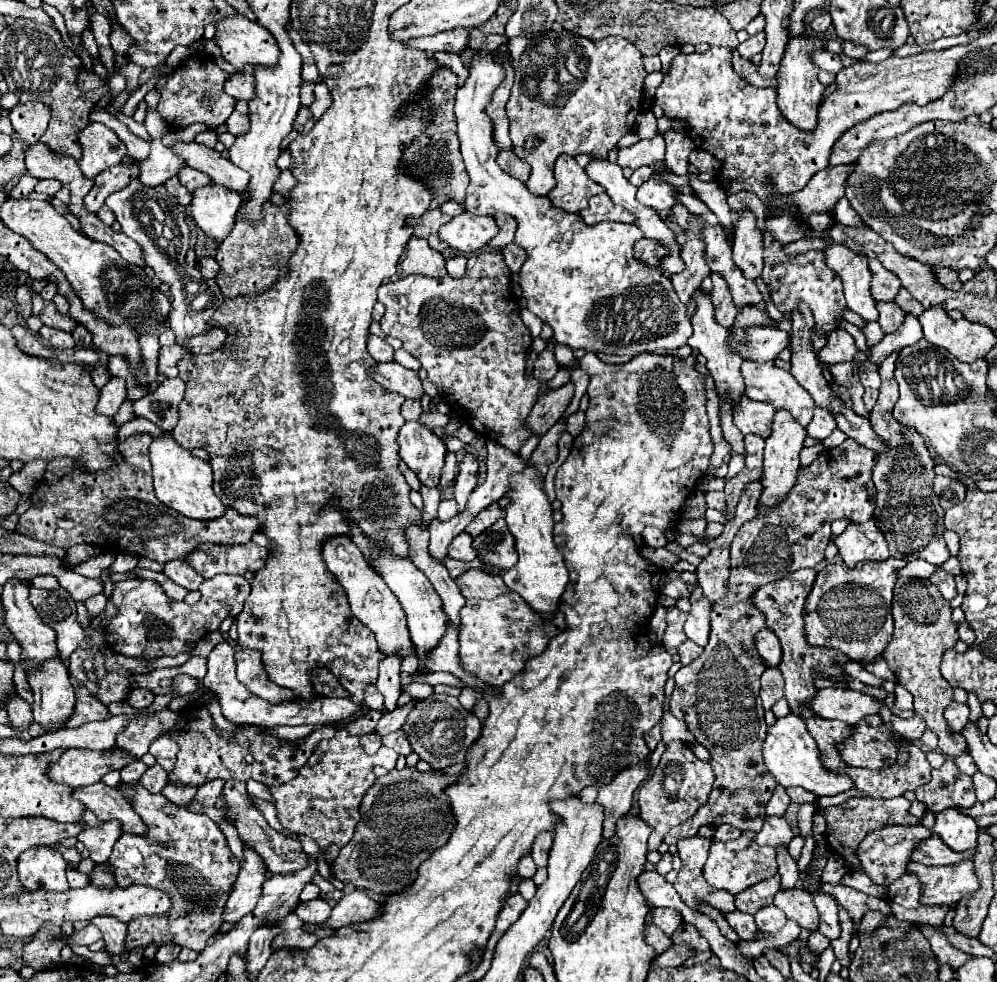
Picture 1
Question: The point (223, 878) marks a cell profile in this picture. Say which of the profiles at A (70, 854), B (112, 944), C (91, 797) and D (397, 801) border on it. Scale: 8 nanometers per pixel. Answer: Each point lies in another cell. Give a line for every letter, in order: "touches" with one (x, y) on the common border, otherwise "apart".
A: apart
B: touches (124, 940)
C: touches (135, 812)
D: apart

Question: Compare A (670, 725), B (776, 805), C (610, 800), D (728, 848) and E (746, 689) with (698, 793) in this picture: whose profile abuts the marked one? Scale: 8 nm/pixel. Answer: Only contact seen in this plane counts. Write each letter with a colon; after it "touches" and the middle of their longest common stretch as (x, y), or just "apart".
A: touches (679, 740)
B: apart
C: touches (640, 787)
D: apart
E: touches (711, 789)

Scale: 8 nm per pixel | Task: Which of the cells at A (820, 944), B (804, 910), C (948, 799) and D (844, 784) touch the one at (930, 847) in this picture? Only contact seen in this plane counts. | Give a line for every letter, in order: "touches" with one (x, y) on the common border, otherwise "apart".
A: apart
B: apart
C: apart
D: apart

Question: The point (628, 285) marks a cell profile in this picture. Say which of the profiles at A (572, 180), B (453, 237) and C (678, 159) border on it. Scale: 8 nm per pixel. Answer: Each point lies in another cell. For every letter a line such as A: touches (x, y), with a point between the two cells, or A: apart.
A: touches (561, 208)
B: touches (478, 214)
C: apart

